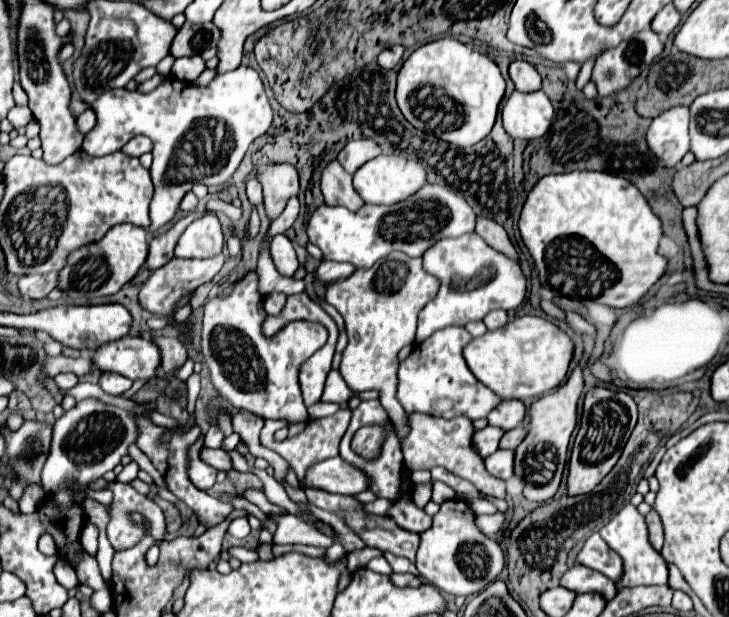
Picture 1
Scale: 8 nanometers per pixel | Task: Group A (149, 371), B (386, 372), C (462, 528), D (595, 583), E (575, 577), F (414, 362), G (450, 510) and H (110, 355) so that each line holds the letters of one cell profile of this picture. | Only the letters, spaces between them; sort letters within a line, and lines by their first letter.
A H
B
C G
D E
F

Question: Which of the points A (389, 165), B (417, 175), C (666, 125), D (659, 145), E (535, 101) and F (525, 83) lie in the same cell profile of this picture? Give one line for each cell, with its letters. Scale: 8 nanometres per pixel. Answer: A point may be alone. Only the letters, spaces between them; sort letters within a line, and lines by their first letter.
A B
C D
E
F

